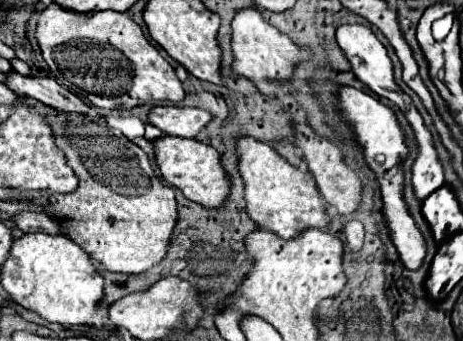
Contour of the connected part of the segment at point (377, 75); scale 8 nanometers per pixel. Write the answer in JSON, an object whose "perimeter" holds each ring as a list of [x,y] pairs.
{"perimeter":[[[342,25],[336,31],[338,45],[348,57],[356,77],[366,83],[376,93],[376,79],[388,79],[386,85],[390,91],[402,93],[394,79],[394,67],[388,57],[386,47],[366,25]]]}

